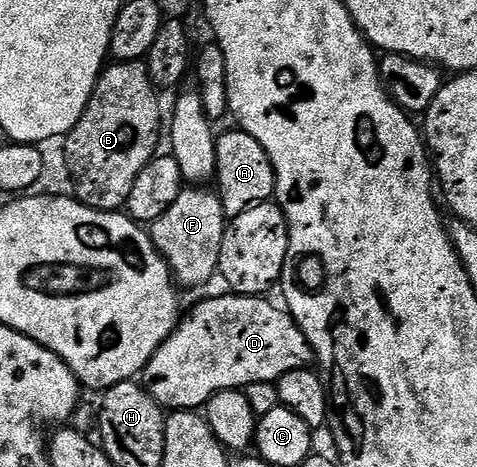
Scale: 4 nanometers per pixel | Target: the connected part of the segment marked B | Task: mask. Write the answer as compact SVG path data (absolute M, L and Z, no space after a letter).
M122 60L119 62L112 62L105 67L104 71L100 74L100 81L96 83L96 89L92 91L90 102L86 106L86 110L82 114L82 118L78 123L72 127L71 132L68 133L64 144L64 156L68 159L68 172L72 175L72 180L76 183L76 192L74 191L75 199L79 200L81 204L90 206L99 212L115 212L123 209L127 205L130 198L130 190L134 187L134 178L138 178L138 174L142 174L144 167L158 155L156 148L162 144L162 124L160 128L160 100L158 97L158 90L150 82L150 74L148 73L148 65L144 60Z

